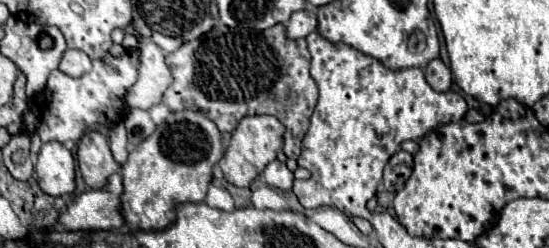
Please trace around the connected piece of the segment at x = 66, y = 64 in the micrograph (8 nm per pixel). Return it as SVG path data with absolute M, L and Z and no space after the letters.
M67 49L61 57L61 71L69 77L81 77L91 71L91 59L79 49Z

